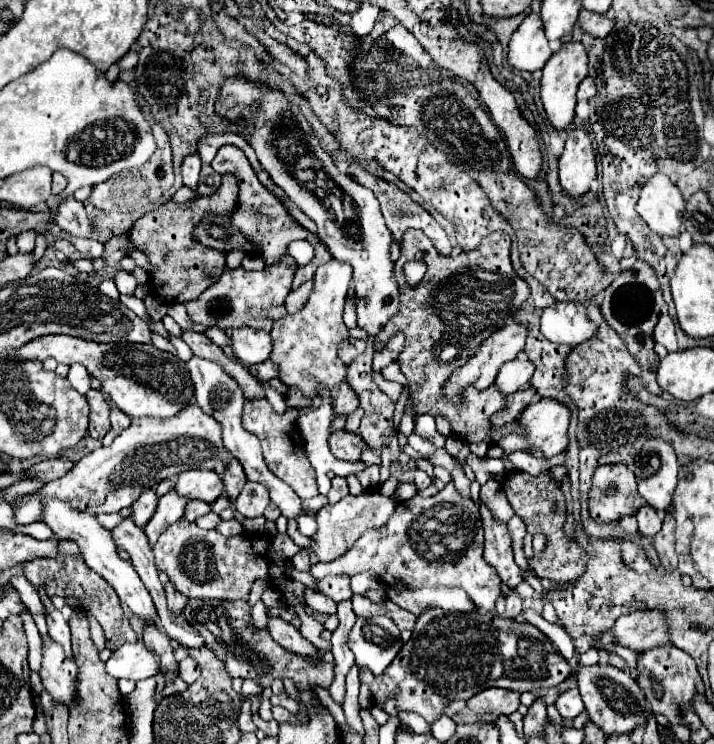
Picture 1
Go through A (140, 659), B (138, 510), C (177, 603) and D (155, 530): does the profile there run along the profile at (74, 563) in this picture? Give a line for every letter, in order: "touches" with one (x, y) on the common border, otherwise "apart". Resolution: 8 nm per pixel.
A: touches (124, 644)
B: apart
C: apart
D: apart

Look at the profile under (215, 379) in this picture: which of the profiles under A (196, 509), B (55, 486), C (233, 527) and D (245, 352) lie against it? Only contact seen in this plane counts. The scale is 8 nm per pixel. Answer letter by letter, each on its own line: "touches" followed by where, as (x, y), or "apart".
A: apart
B: touches (217, 423)
C: apart
D: apart

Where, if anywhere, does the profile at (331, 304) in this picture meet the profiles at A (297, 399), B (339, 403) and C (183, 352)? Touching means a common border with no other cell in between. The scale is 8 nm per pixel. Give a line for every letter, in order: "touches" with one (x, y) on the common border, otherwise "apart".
A: touches (300, 392)
B: touches (338, 385)
C: apart

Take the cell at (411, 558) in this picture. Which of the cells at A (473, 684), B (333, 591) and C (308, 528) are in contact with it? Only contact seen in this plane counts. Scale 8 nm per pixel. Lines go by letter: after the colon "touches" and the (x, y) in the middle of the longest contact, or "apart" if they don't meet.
A: touches (483, 613)
B: touches (334, 575)
C: apart

